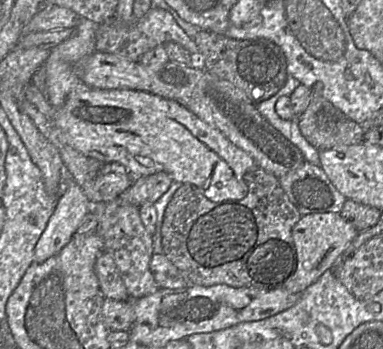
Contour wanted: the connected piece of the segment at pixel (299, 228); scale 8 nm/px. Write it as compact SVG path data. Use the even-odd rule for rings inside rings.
M314 213L302 216L292 228L292 239L298 255L296 268L298 283L313 284L326 271L332 271L358 233L340 213Z

